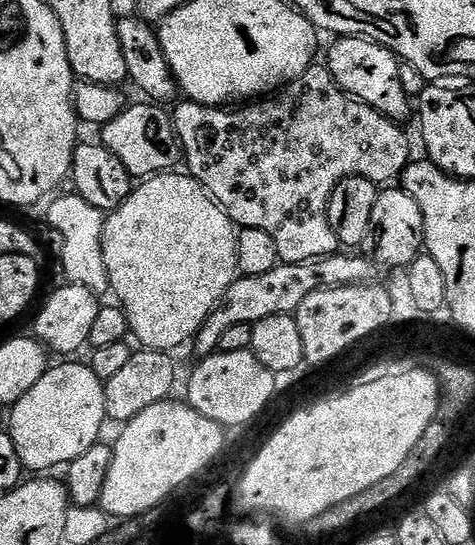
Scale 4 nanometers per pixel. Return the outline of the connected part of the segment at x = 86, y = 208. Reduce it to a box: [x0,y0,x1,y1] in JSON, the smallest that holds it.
[47,192,109,292]

